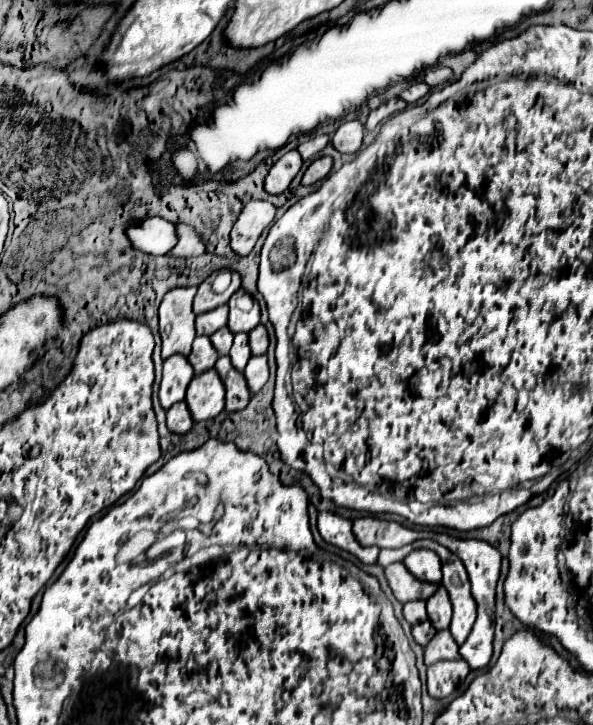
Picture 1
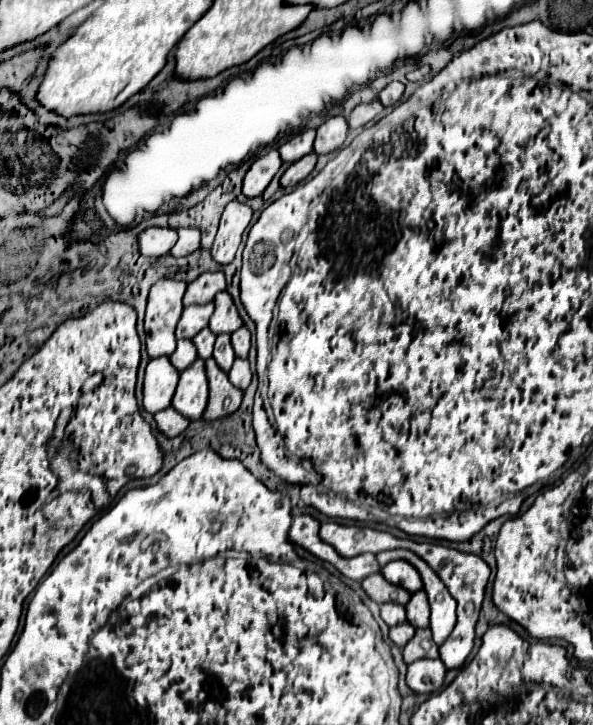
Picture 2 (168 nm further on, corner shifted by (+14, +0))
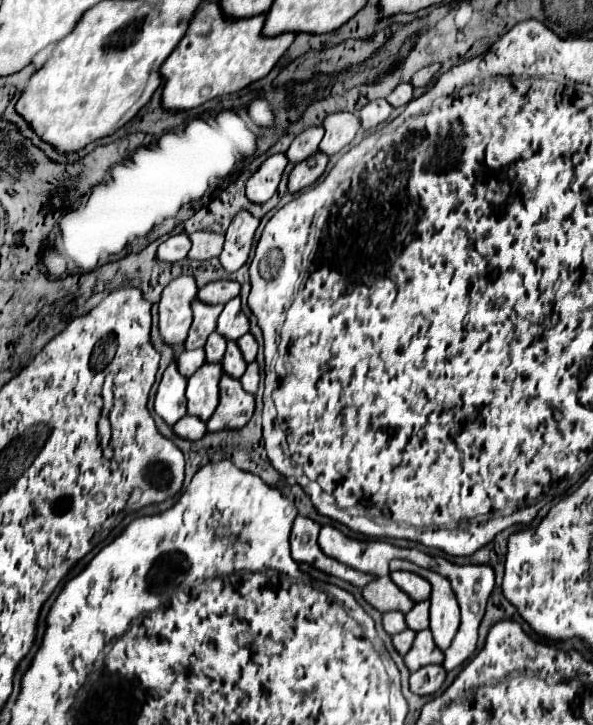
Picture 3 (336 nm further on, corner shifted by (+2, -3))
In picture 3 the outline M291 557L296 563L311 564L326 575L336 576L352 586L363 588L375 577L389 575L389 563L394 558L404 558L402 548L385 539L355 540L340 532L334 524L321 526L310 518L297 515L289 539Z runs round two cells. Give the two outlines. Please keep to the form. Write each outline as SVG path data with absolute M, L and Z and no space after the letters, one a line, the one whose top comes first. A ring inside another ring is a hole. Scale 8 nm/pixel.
M297 515L294 519L289 544L291 557L296 563L311 564L314 568L325 572L326 575L336 576L361 589L371 580L375 580L374 575L362 573L326 556L317 542L320 529L321 525L310 518Z
M332 523L321 526L317 542L326 556L374 577L389 575L390 561L404 558L404 550L385 539L348 538Z

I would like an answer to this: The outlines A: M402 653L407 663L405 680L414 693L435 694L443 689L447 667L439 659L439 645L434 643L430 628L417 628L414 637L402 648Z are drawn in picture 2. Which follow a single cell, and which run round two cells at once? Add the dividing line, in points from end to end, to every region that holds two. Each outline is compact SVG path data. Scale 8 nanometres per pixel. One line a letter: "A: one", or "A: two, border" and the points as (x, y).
A: two, border (438, 658), (419, 658), (407, 665)

